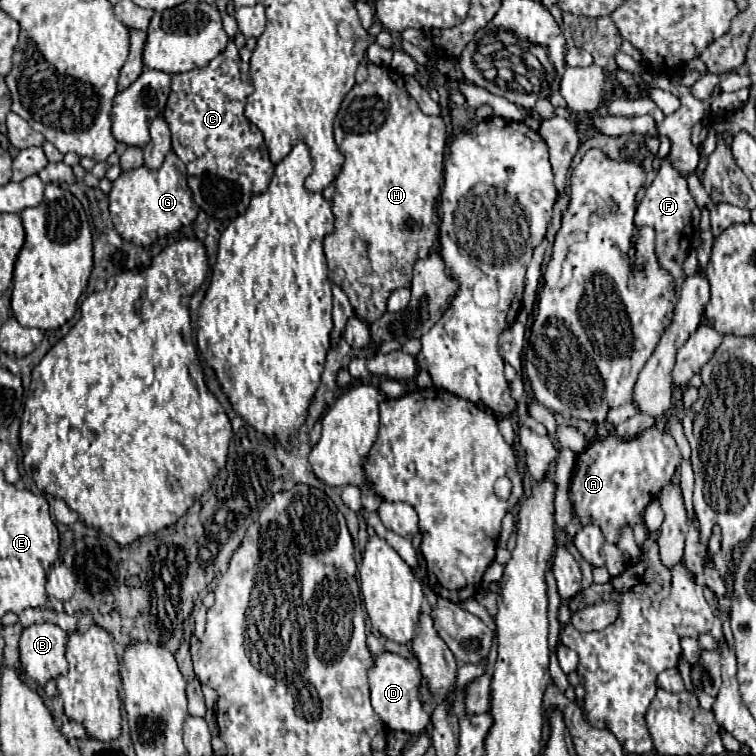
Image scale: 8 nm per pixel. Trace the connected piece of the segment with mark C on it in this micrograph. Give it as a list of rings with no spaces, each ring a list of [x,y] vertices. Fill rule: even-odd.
[[[227,43],[225,51],[219,53],[219,57],[215,57],[207,67],[171,77],[171,93],[169,93],[163,117],[171,129],[173,151],[185,163],[187,183],[193,191],[195,203],[205,213],[217,219],[235,219],[237,215],[245,213],[249,199],[257,193],[263,193],[273,177],[275,165],[269,159],[263,133],[253,123],[249,123],[243,113],[247,97],[253,91],[255,89],[249,75],[249,65],[239,59],[239,51],[235,43]]]

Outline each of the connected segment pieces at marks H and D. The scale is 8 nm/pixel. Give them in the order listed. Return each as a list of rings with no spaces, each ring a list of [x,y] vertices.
[[[369,65],[369,77],[361,83],[355,85],[347,97],[341,103],[341,109],[337,113],[333,131],[335,131],[335,143],[341,151],[341,155],[345,157],[339,175],[335,177],[335,195],[333,195],[333,213],[335,213],[335,231],[331,235],[325,237],[323,247],[325,247],[325,257],[327,257],[327,265],[329,265],[329,281],[333,281],[335,285],[339,285],[345,295],[349,297],[355,315],[363,321],[367,321],[369,325],[375,323],[379,317],[383,317],[385,313],[385,305],[387,305],[387,297],[395,291],[395,289],[403,289],[411,285],[411,271],[415,261],[423,259],[429,255],[431,247],[437,241],[437,227],[429,227],[433,223],[435,217],[435,205],[437,205],[437,197],[441,193],[441,185],[443,185],[443,153],[445,153],[445,141],[447,141],[447,127],[443,123],[441,117],[431,117],[425,115],[419,105],[409,97],[405,85],[403,85],[403,77],[399,73],[395,73],[391,67],[377,67],[377,65]]]
[[[395,653],[371,655],[373,667],[369,669],[369,687],[371,687],[371,705],[375,713],[383,719],[389,729],[403,729],[411,735],[419,735],[429,725],[429,715],[419,701],[419,679],[421,671],[409,659]]]

